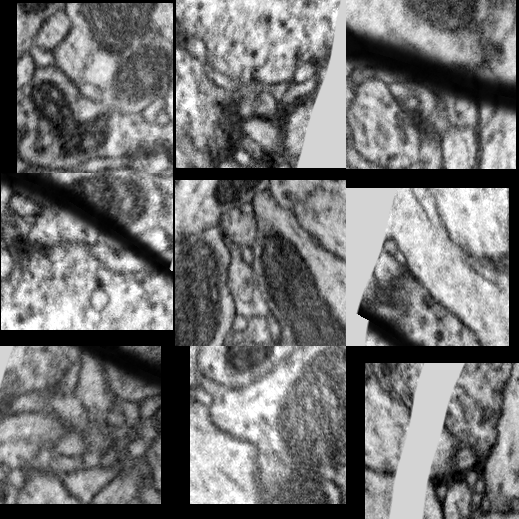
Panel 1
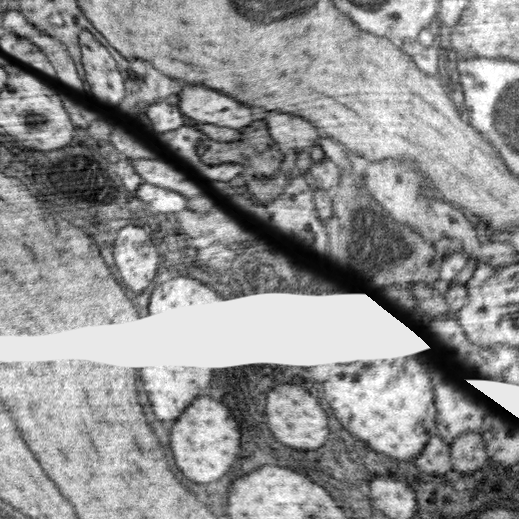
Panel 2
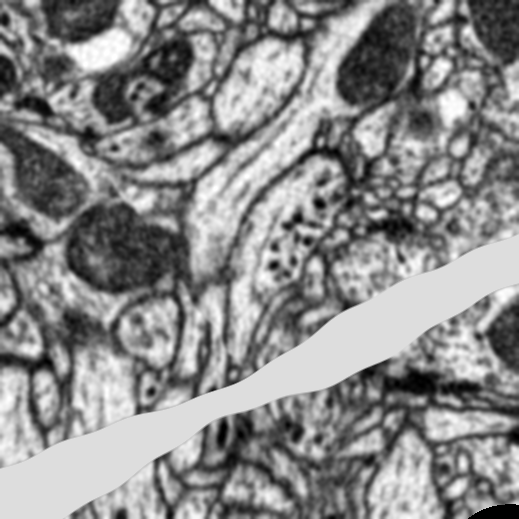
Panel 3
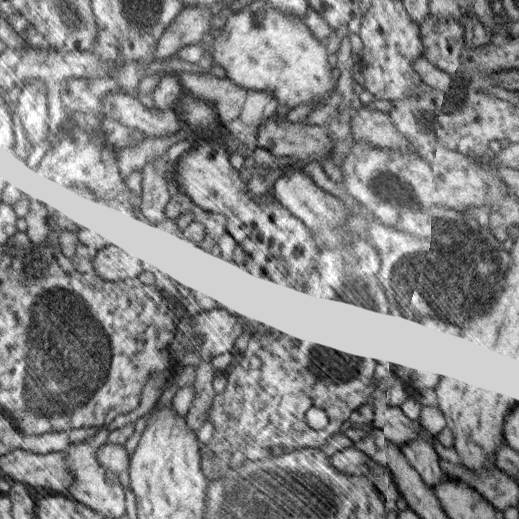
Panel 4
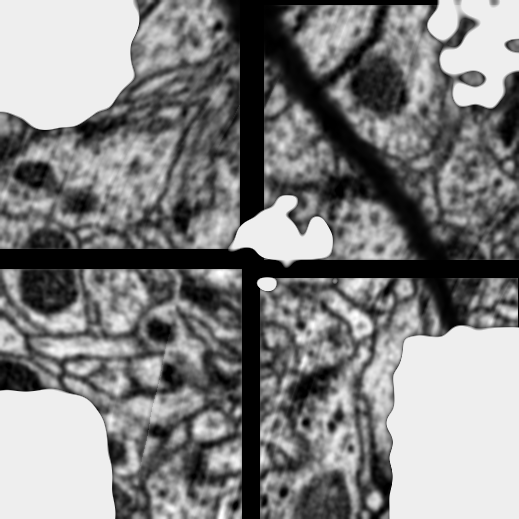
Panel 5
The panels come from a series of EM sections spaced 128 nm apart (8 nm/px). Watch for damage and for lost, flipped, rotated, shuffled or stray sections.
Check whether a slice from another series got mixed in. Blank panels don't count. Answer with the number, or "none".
2

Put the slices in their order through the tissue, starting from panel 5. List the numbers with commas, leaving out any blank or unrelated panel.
5, 4, 3, 1

